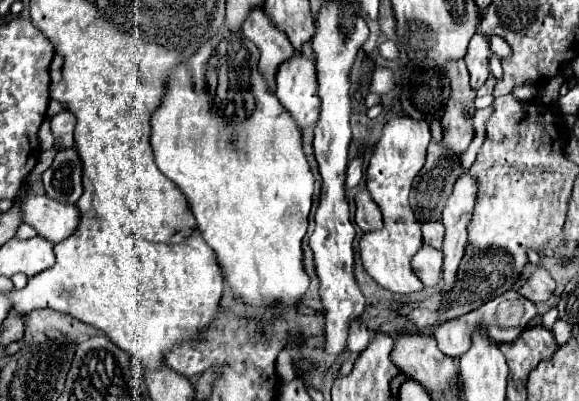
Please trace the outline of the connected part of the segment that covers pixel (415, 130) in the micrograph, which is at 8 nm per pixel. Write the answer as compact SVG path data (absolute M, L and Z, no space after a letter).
M409 116L393 118L385 124L383 136L375 146L367 168L367 190L383 212L383 230L363 234L359 252L367 274L393 294L417 294L425 288L411 268L411 258L413 254L417 254L417 250L421 250L423 238L421 224L417 222L413 208L409 206L409 190L415 176L425 164L429 142L431 132L425 120L415 120Z

